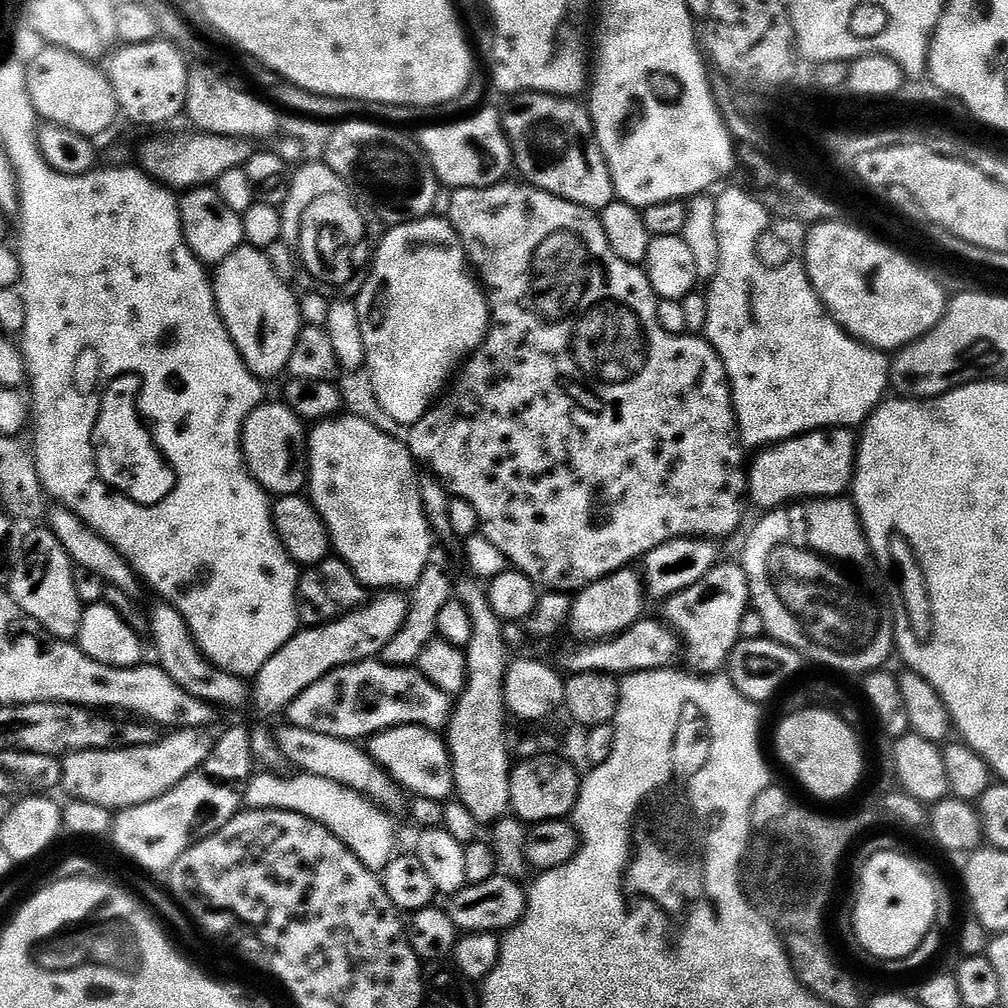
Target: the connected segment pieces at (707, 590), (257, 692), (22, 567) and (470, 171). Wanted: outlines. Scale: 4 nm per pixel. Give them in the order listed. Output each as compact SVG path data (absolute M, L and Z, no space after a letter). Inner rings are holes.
M721 562L702 578L702 582L694 582L694 586L674 594L663 605L663 615L682 637L686 660L688 656L697 673L719 673L723 669L720 667L731 661L732 652L742 639L742 618L750 611L751 602L752 591L743 563Z
M384 590L377 596L380 596L377 600L375 597L364 607L355 608L353 612L334 622L319 624L317 628L305 627L303 630L297 631L296 635L290 638L290 642L286 642L286 646L282 646L282 650L278 650L278 654L274 654L274 658L270 658L270 662L266 662L266 666L262 666L262 670L256 673L254 683L250 688L250 696L253 702L255 700L257 710L264 716L276 716L279 712L281 715L290 706L290 702L294 702L294 698L298 698L298 694L302 694L302 690L314 686L314 682L318 682L326 674L347 664L357 664L363 660L379 657L383 653L384 647L394 638L394 634L398 634L398 630L402 630L402 626L408 618L410 600L400 590Z
M36 526L31 533L27 533L24 542L24 556L20 559L18 570L14 570L12 575L12 583L10 591L12 597L18 602L18 606L22 606L22 610L26 610L26 614L30 614L30 618L36 620L37 625L47 635L57 636L60 640L75 641L76 635L80 632L80 623L83 620L85 605L80 602L80 594L76 589L76 578L78 569L73 564L70 554L66 554L66 546L62 546L62 542L58 542L58 538L47 527Z
M484 108L465 120L456 120L453 124L432 124L424 128L418 135L420 149L426 153L432 164L436 177L440 179L445 189L455 190L458 188L489 188L492 184L501 183L508 171L513 171L514 157L512 143L508 141L508 134L504 131L504 122L501 113L492 108Z

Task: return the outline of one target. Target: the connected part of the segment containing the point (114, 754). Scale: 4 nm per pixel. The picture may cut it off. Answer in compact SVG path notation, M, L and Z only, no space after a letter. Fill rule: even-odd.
M181 728L165 735L159 744L142 746L141 748L123 748L122 750L90 750L89 752L69 752L63 757L64 783L63 791L68 791L69 797L85 800L97 806L111 810L133 808L139 804L150 802L162 794L166 794L182 778L186 778L194 770L198 770L210 758L214 747L214 736L211 731L202 728Z

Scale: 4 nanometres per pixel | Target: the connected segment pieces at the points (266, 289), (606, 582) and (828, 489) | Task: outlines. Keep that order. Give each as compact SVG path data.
M245 246L234 250L230 258L214 268L214 287L216 289L216 308L220 311L220 317L228 332L232 335L236 348L247 362L252 373L261 378L276 376L283 373L290 362L290 354L294 354L294 342L298 338L302 327L300 318L300 301L297 293L292 293L289 285L274 270L274 266L268 261L267 255L261 249Z
M632 566L619 568L614 574L579 589L572 604L570 632L580 636L576 638L584 642L611 640L641 620L645 615L644 600L646 589L643 575Z
M822 428L757 451L748 473L751 503L771 510L805 498L843 497L851 489L857 455L858 436L851 428Z

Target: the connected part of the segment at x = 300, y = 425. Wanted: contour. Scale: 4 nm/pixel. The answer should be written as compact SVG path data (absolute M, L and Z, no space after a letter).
M261 402L244 423L244 462L264 491L273 497L299 496L308 487L306 424L283 402Z

